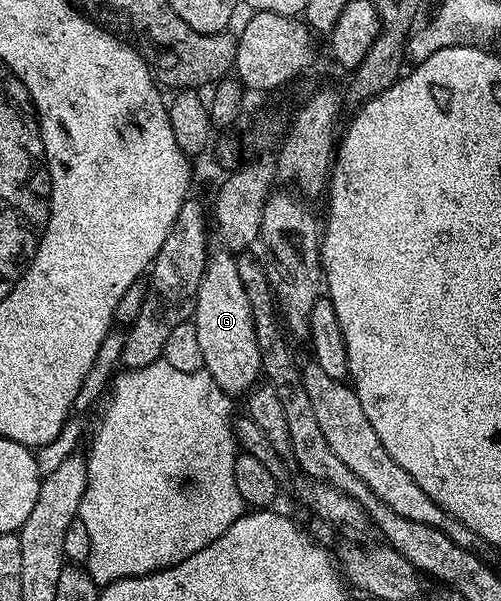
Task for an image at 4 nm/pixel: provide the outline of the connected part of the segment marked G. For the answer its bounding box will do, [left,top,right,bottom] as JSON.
[191,251,262,395]

